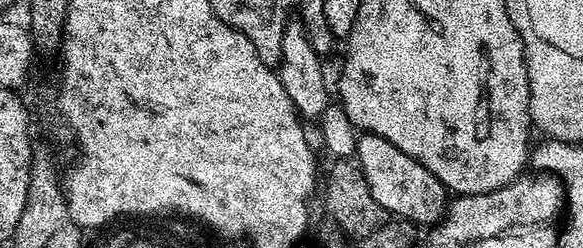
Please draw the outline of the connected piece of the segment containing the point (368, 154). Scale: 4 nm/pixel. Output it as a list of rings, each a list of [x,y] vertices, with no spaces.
[[[358,133],[355,162],[361,168],[361,175],[367,180],[372,198],[386,213],[419,226],[425,223],[427,226],[432,225],[444,215],[447,204],[445,186],[434,174],[427,172],[423,164],[407,156],[407,152],[395,148],[395,144],[383,140],[383,136]]]

